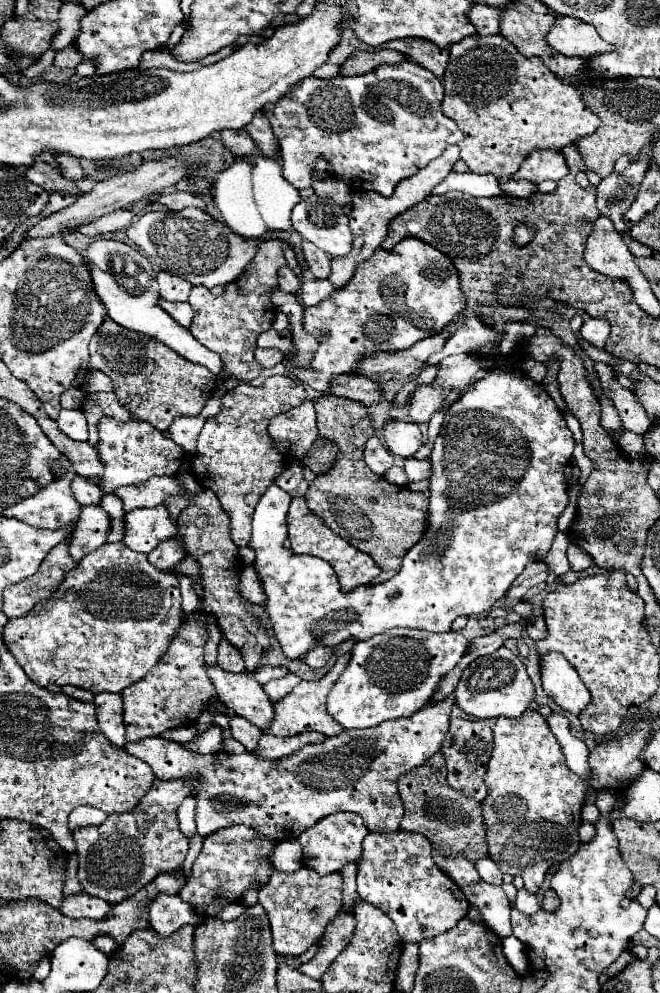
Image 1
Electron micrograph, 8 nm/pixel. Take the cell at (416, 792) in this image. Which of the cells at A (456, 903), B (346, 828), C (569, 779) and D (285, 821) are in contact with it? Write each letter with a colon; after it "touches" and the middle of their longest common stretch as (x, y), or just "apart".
A: touches (419, 834)
B: apart
C: touches (486, 829)
D: touches (399, 791)

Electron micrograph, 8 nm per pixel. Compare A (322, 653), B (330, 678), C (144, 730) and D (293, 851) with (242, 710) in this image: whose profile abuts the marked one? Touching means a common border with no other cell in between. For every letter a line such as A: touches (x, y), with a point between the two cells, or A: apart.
A: apart
B: touches (271, 719)
C: touches (211, 682)
D: apart

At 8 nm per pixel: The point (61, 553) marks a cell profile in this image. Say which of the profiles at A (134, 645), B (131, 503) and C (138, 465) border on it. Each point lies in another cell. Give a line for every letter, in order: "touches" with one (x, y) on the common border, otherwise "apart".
A: touches (46, 598)
B: apart
C: apart

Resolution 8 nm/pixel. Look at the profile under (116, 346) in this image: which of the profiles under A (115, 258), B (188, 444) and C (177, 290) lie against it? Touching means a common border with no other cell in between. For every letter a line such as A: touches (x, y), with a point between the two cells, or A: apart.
A: touches (164, 343)
B: touches (183, 415)
C: apart

